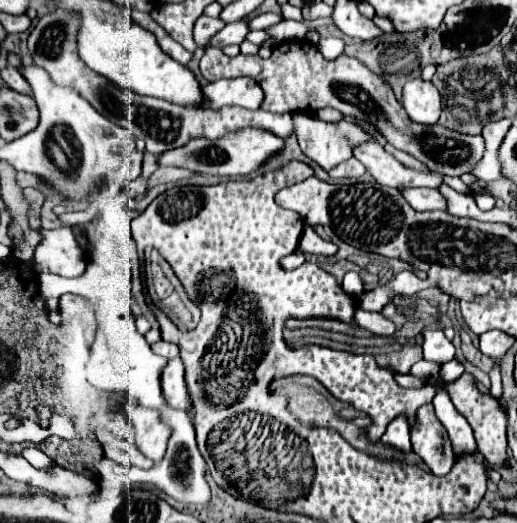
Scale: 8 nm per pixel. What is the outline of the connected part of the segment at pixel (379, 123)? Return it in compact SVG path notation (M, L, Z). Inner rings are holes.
M309 41L279 43L273 47L273 53L269 59L261 59L259 55L227 57L221 49L209 47L205 49L205 55L201 59L201 75L207 81L217 81L223 77L241 77L241 75L253 77L265 93L263 103L261 103L263 111L315 113L317 109L323 109L323 107L335 107L343 115L351 115L359 121L369 121L381 131L381 135L387 137L387 141L393 147L413 155L429 171L435 171L441 175L461 177L469 173L475 167L475 163L483 157L483 151L485 151L485 139L481 135L471 137L471 135L461 135L457 131L451 131L443 125L413 123L409 115L405 113L403 105L395 99L389 83L383 81L383 77L369 71L361 61L345 53L329 61Z

